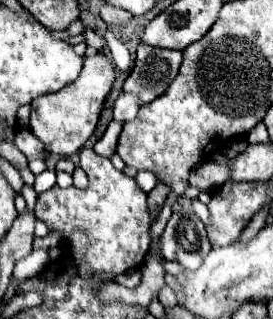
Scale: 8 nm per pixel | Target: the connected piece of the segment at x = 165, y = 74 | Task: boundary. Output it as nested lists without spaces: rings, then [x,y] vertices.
[[[144,43],[138,47],[138,57],[130,77],[124,83],[124,91],[140,95],[142,103],[150,103],[160,97],[180,69],[180,51],[154,49]]]

